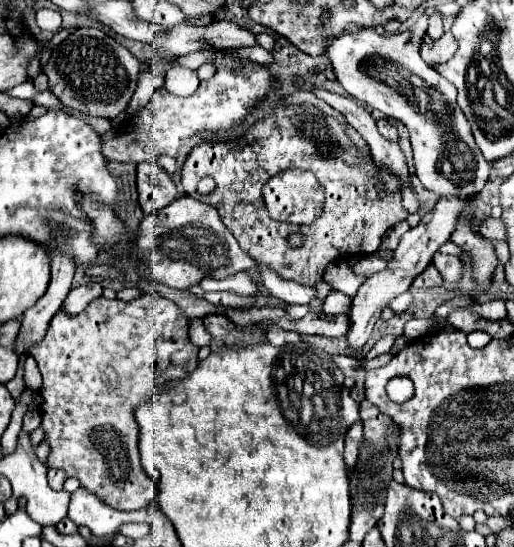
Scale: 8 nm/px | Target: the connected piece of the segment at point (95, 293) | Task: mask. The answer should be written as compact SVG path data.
M86 283L86 285L80 285L76 289L72 289L66 297L66 301L62 303L62 311L68 313L68 315L76 315L80 311L84 311L88 307L90 301L98 299L102 295L102 285L98 283Z

